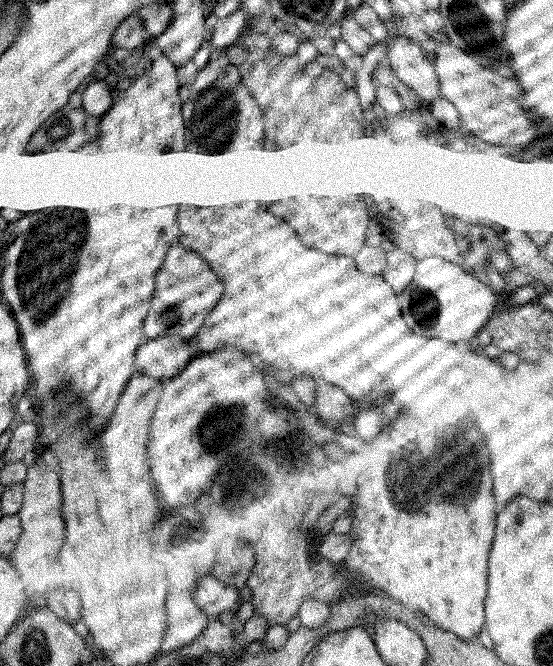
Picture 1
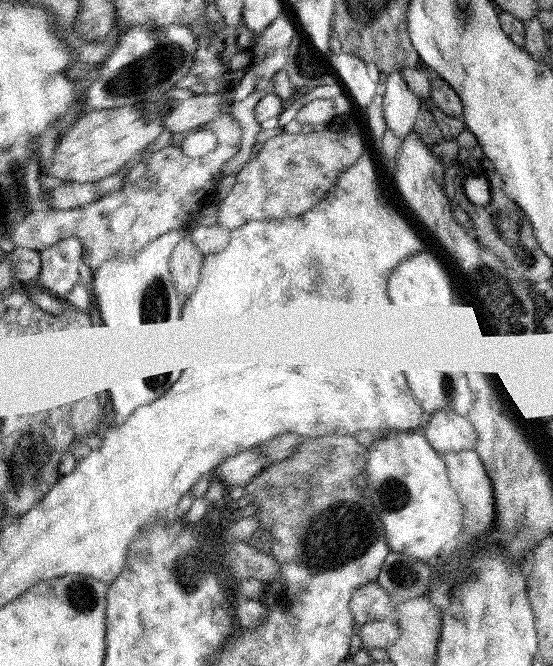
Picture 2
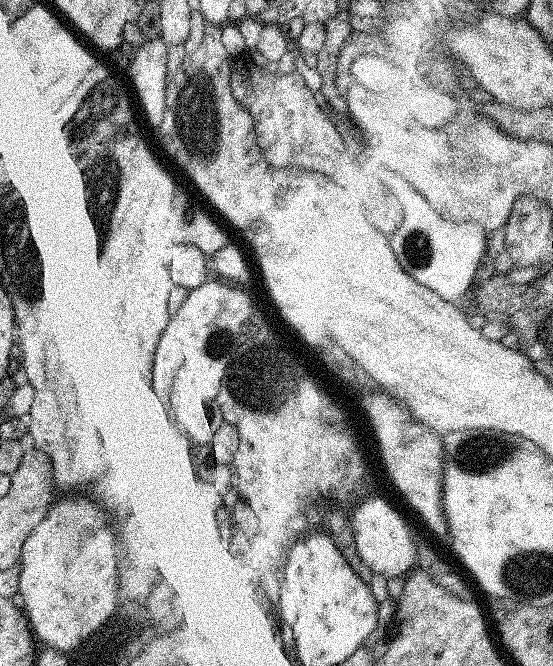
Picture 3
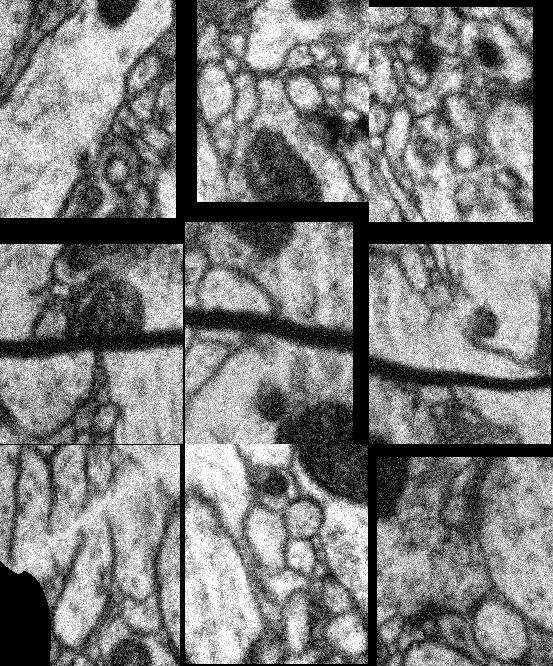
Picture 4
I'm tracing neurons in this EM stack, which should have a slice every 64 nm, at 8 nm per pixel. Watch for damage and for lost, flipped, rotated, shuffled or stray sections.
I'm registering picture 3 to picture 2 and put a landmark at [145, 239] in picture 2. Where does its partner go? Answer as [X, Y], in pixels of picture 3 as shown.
[434, 189]

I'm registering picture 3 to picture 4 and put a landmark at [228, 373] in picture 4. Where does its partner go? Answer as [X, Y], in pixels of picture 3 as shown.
[189, 309]

